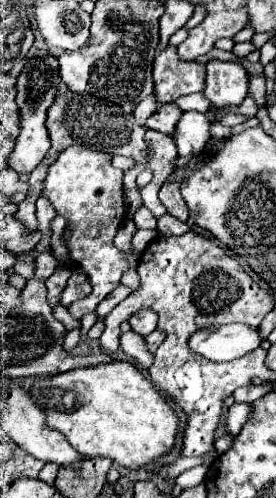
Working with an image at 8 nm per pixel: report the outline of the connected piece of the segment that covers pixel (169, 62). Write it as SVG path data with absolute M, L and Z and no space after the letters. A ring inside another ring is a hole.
M167 46L155 58L153 82L157 106L175 102L179 96L205 90L205 64L181 62L175 48Z

